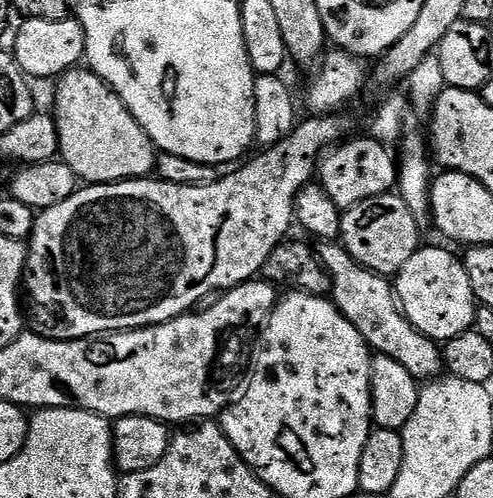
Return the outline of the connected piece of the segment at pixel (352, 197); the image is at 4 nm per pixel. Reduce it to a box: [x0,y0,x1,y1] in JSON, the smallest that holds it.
[317,137,397,212]

